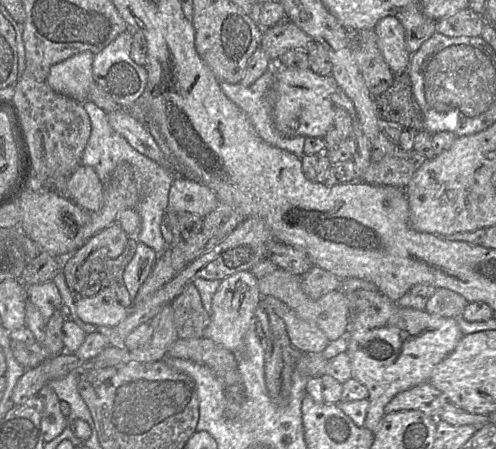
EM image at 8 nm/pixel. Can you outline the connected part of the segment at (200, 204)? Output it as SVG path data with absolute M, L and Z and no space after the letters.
M176 176L169 190L168 211L188 212L202 219L214 211L220 202L207 186L183 176Z

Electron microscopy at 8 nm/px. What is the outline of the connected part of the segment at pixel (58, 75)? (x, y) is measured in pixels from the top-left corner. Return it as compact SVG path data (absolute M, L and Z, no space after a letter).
M92 52L78 53L53 65L45 82L55 92L84 103L88 100L90 89L94 84L93 61Z

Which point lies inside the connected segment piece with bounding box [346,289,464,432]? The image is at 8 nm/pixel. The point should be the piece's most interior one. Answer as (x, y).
(391, 348)

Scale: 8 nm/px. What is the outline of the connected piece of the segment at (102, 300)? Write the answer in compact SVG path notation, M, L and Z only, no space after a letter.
M111 287L103 288L92 297L77 297L76 315L84 323L95 326L116 327L123 321L129 310L122 306Z

